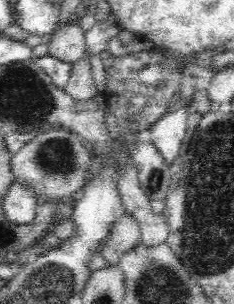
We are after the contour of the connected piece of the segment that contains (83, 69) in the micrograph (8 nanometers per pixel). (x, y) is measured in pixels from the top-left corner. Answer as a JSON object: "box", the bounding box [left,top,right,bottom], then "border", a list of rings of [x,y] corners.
{"box":[63,58,98,101],"border":[[[88,58],[78,59],[70,66],[70,76],[63,89],[76,101],[87,101],[98,94],[90,67]]]}

